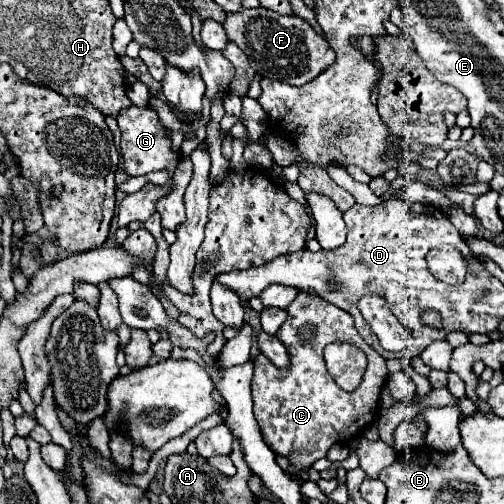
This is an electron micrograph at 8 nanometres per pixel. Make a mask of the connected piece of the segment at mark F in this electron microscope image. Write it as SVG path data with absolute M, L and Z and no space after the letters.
M244 8L240 12L226 14L224 30L232 42L236 42L250 60L250 66L264 78L280 80L290 86L302 86L316 78L320 70L334 62L334 50L326 40L300 16L276 14L268 8Z

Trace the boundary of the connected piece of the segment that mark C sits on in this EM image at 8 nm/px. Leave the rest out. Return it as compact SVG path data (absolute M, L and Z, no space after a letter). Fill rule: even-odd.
M298 292L296 302L288 306L288 318L276 332L276 338L288 348L288 372L276 368L262 353L254 359L254 414L262 428L266 444L282 456L288 456L296 468L310 468L318 458L324 458L336 442L346 442L354 432L362 434L374 420L380 388L386 378L386 360L370 348L358 334L348 312L324 302L320 296ZM332 342L348 342L360 348L368 358L366 374L354 392L344 392L326 370L324 348Z

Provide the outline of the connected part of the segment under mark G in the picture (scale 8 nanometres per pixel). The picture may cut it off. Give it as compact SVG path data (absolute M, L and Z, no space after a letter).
M132 104L124 110L120 110L118 128L122 132L122 154L124 154L126 174L144 176L148 172L156 172L156 170L164 170L164 168L168 168L170 174L174 172L180 156L176 152L172 152L170 138L166 138L166 128L160 124L158 114L150 106L138 108Z

